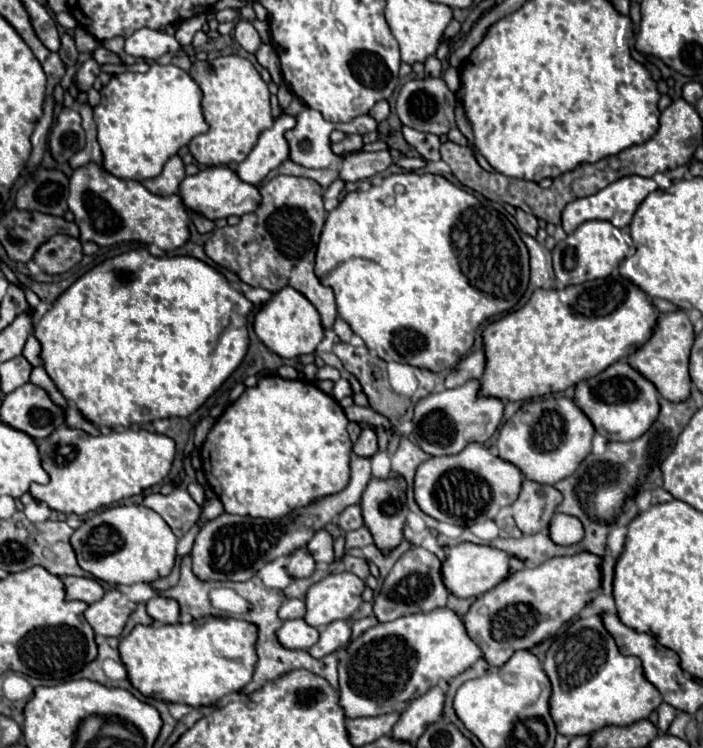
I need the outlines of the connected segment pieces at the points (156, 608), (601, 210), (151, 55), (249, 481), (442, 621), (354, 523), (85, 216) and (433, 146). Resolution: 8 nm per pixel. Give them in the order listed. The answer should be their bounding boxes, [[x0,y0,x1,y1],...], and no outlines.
[[147,596,179,624],[561,176,657,234],[125,28,179,60],[201,376,351,520],[339,606,481,716],[337,504,363,532],[69,164,189,252],[401,128,441,160]]

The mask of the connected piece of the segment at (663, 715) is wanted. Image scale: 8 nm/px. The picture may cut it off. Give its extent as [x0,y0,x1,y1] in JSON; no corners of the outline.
[657,706,675,732]

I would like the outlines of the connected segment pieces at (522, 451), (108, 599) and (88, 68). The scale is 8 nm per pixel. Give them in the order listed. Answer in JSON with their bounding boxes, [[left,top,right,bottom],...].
[[497,398,595,484],[85,590,137,636],[77,58,101,90]]

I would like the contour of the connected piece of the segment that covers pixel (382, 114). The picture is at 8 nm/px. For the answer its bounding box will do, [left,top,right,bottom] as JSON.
[369,100,389,122]

